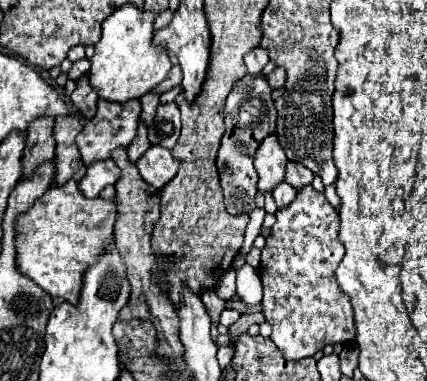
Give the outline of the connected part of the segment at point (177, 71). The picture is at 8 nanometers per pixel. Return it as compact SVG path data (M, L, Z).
M175 65L170 70L168 77L163 83L157 85L152 91L164 93L179 85L182 81L183 74L179 65Z

